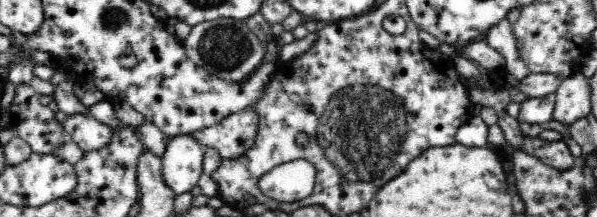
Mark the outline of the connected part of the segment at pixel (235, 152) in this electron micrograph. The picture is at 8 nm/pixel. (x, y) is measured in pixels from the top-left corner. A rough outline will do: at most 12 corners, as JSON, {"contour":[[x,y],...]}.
{"contour":[[245,108],[221,123],[190,133],[221,157],[253,147],[259,119]]}

